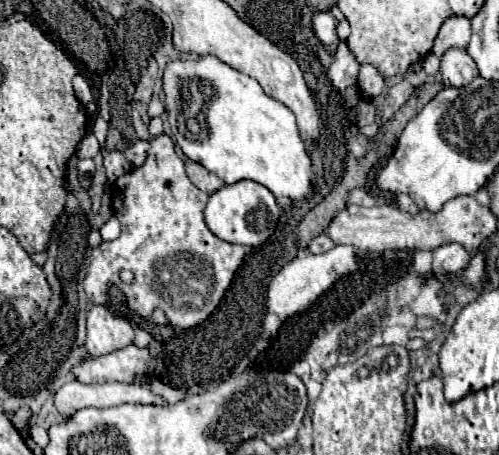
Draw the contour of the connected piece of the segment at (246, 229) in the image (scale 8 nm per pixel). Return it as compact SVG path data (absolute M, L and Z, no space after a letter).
M240 180L220 188L210 196L204 218L212 234L216 234L220 240L242 246L260 246L274 234L280 218L280 206L266 186L254 180Z

